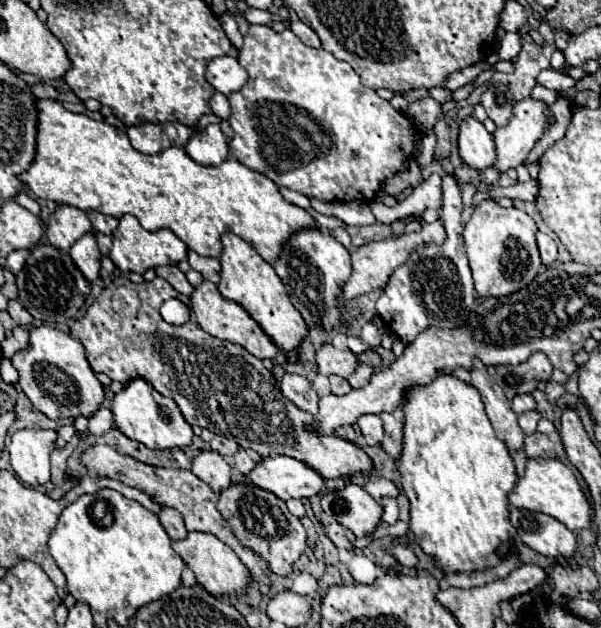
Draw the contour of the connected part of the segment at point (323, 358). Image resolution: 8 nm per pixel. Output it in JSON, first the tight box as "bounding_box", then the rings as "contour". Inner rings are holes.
{"bounding_box":[317,345,359,379],"contour":[[[323,345],[317,351],[317,365],[321,375],[339,375],[347,379],[359,367],[359,361],[351,351],[339,351],[333,345]]]}

